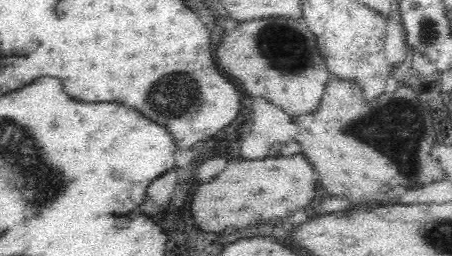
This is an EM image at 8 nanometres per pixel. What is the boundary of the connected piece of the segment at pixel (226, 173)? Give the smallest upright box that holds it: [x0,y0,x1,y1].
[191,154,315,232]

